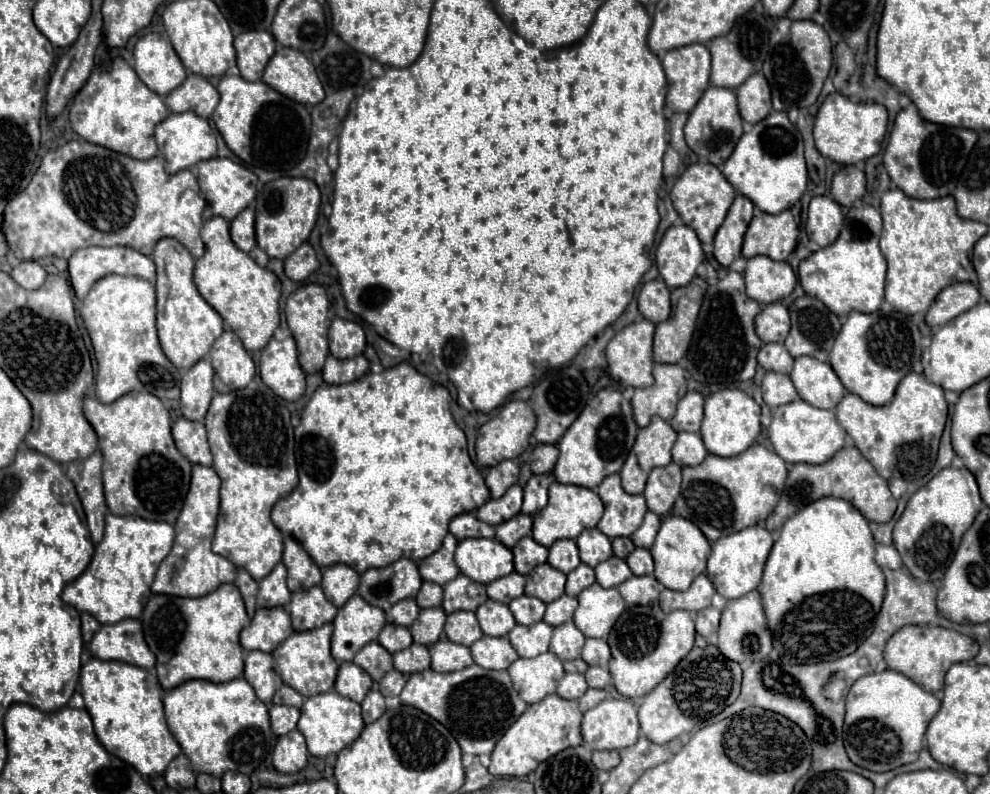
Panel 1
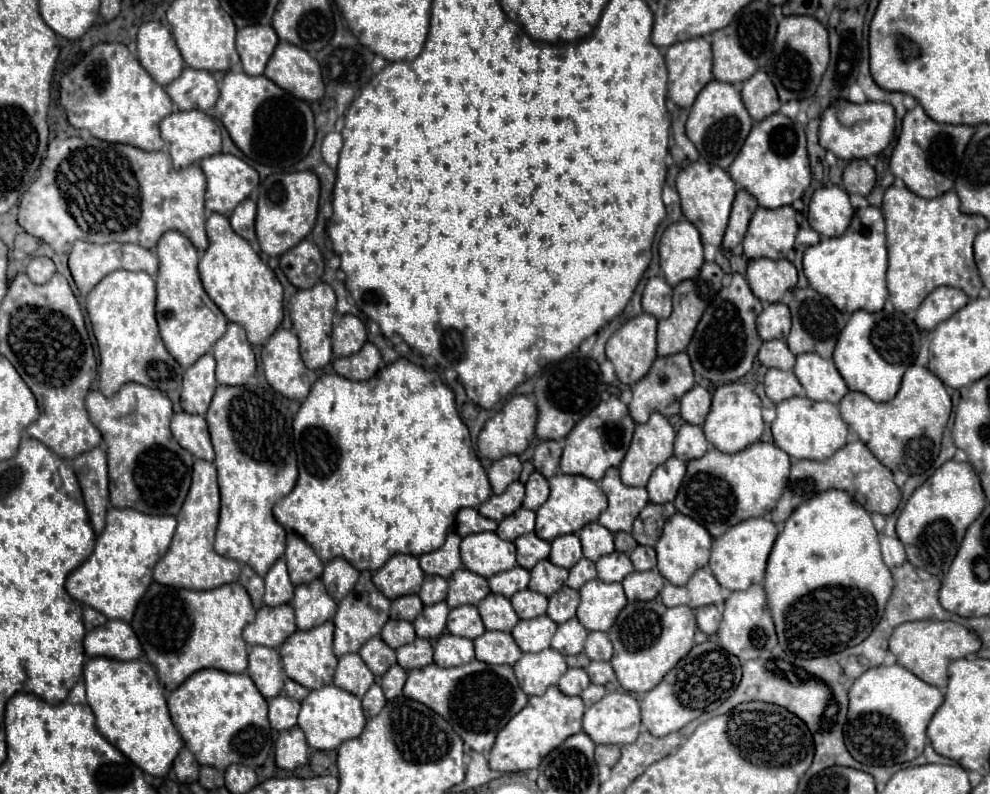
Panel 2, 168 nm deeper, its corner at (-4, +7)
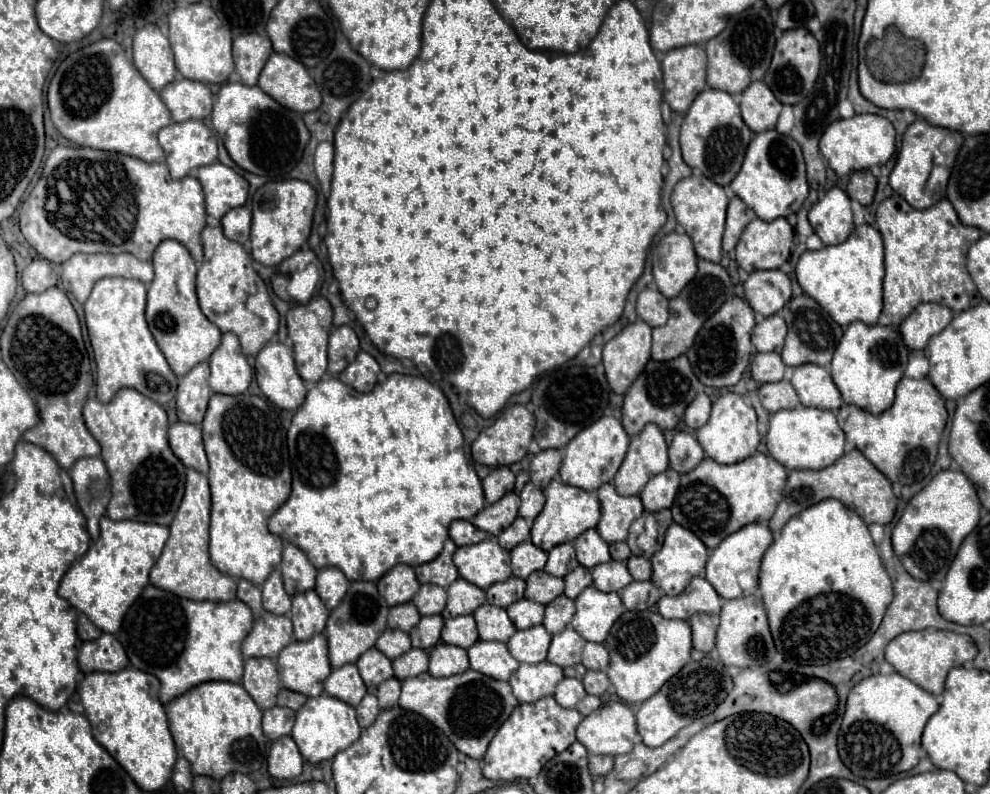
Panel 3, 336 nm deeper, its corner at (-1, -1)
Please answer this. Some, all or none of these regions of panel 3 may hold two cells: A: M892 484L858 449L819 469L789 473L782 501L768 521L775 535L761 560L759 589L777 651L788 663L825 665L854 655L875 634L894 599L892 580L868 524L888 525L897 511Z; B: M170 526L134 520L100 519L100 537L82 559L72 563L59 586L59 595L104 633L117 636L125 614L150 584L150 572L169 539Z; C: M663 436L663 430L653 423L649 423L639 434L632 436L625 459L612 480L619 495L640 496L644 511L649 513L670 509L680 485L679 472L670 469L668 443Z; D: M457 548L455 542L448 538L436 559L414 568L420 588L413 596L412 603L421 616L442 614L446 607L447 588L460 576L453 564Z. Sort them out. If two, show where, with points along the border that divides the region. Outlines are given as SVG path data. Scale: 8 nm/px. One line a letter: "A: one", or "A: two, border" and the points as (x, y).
A: two, border (867, 524), (842, 501), (829, 497), (814, 502), (795, 514), (775, 535)
B: one
C: two, border (669, 468), (655, 474), (644, 485), (640, 495)
D: two, border (420, 584), (439, 584), (446, 590)

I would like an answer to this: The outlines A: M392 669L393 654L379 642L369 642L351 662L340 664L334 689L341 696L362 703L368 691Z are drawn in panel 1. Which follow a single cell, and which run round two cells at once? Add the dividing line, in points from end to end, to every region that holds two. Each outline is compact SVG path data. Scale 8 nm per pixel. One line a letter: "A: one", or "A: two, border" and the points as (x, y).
A: two, border (351, 662), (359, 665), (372, 678), (374, 684)

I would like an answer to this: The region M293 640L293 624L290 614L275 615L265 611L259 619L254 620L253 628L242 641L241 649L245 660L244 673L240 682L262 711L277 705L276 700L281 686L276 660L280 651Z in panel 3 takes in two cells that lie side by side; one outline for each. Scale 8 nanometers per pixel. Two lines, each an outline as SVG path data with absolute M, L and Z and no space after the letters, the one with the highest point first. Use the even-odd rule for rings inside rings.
M263 612L254 620L253 628L242 641L244 658L268 657L277 660L280 651L294 640L290 614Z
M268 657L246 658L240 682L262 711L277 705L281 686L276 660Z

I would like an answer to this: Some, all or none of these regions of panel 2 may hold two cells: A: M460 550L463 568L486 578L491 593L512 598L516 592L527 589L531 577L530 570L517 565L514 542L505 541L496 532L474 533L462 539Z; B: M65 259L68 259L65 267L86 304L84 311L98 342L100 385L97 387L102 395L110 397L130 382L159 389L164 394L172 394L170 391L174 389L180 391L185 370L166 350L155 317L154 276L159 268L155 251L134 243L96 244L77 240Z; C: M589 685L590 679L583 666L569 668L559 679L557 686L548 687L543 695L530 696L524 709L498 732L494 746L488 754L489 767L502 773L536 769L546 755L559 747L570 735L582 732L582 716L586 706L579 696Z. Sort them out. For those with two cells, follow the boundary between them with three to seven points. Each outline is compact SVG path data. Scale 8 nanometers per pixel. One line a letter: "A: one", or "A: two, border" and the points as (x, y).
A: two, border (516, 563), (507, 570), (496, 572), (487, 580)
B: two, border (153, 277), (142, 270), (133, 271), (124, 268), (112, 270), (83, 298)
C: two, border (556, 686), (565, 694), (578, 696)

